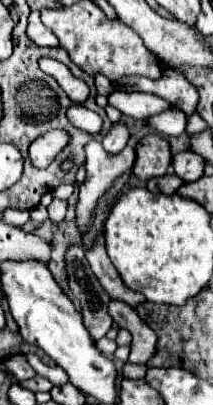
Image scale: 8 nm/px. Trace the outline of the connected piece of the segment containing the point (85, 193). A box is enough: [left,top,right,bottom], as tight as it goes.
[77,140,135,230]

